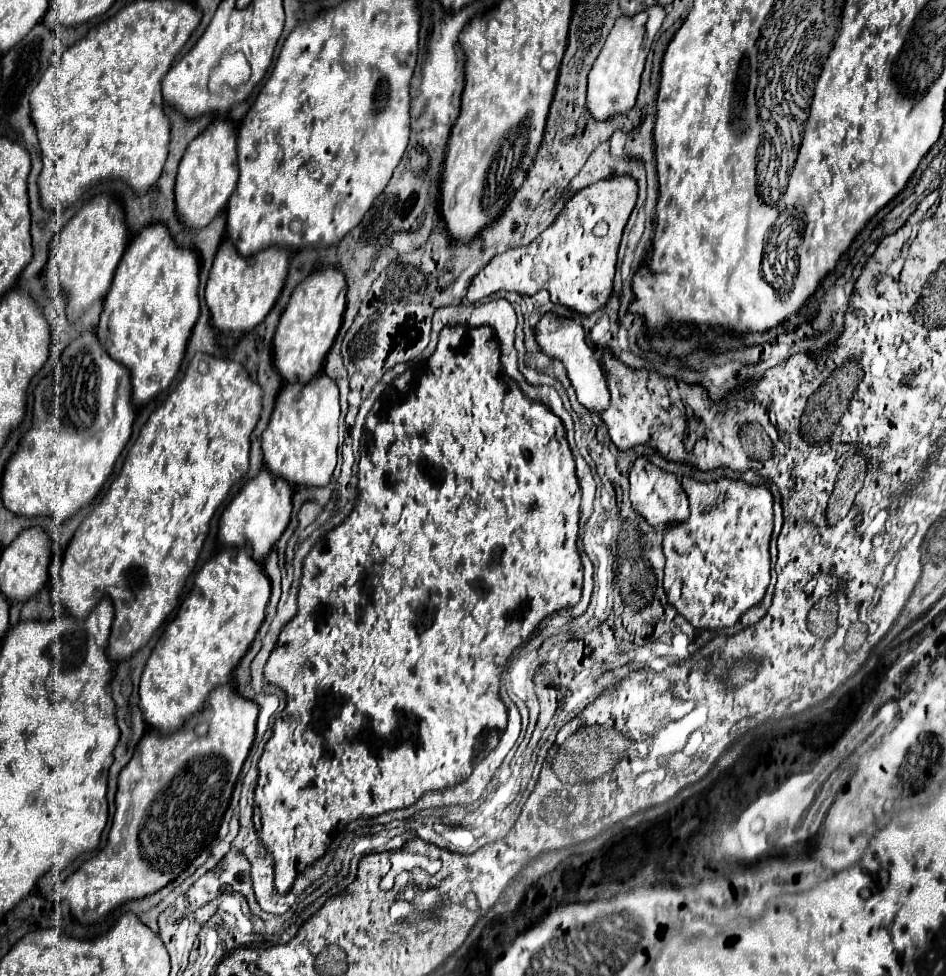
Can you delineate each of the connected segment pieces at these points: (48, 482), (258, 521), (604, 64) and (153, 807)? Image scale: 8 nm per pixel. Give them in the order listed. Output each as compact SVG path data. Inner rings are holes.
M84 331L76 341L72 341L62 351L54 371L50 371L34 387L32 395L34 395L32 427L24 433L14 455L6 463L2 479L2 501L4 507L14 515L24 517L50 515L66 521L98 495L104 481L112 473L118 455L122 453L122 449L130 439L134 423L130 371L126 371L122 363L106 355L106 351L100 347L92 331Z
M262 469L254 479L250 479L242 491L228 503L220 517L220 529L218 539L224 545L248 543L252 547L254 559L262 561L270 553L272 545L280 539L284 533L292 513L292 487L286 483L286 479L278 479L276 475L270 475L270 471Z
M662 5L648 7L646 11L634 15L634 17L618 17L614 27L608 33L608 39L598 55L598 59L592 65L592 71L588 73L588 109L596 119L608 119L612 115L626 113L634 107L638 87L640 87L640 75L644 69L644 61L648 57L650 45L666 19L666 9Z
M226 683L218 685L208 695L204 709L190 717L182 729L174 733L162 733L158 729L146 731L146 735L138 741L130 763L120 773L114 801L116 811L106 847L96 857L82 863L56 891L58 899L68 903L72 915L80 923L96 923L104 919L114 907L132 899L144 899L160 891L172 883L216 839L220 821L230 803L234 783L254 741L256 717L258 705L238 695L234 687ZM200 723L208 725L204 735L196 735L194 731Z

